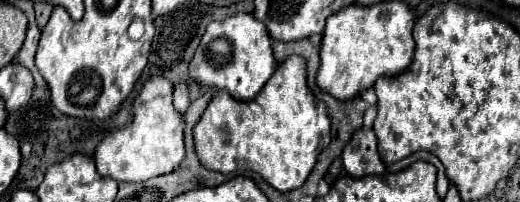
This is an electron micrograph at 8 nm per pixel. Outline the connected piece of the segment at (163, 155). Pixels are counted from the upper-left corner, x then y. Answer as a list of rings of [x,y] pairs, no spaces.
[[[162,76],[150,78],[142,86],[142,92],[134,98],[134,104],[132,104],[130,124],[112,131],[96,148],[94,160],[102,176],[110,176],[118,182],[144,182],[152,176],[170,174],[172,170],[176,170],[176,166],[180,166],[180,162],[184,160],[184,116],[174,108],[172,96],[174,96],[174,84]]]

